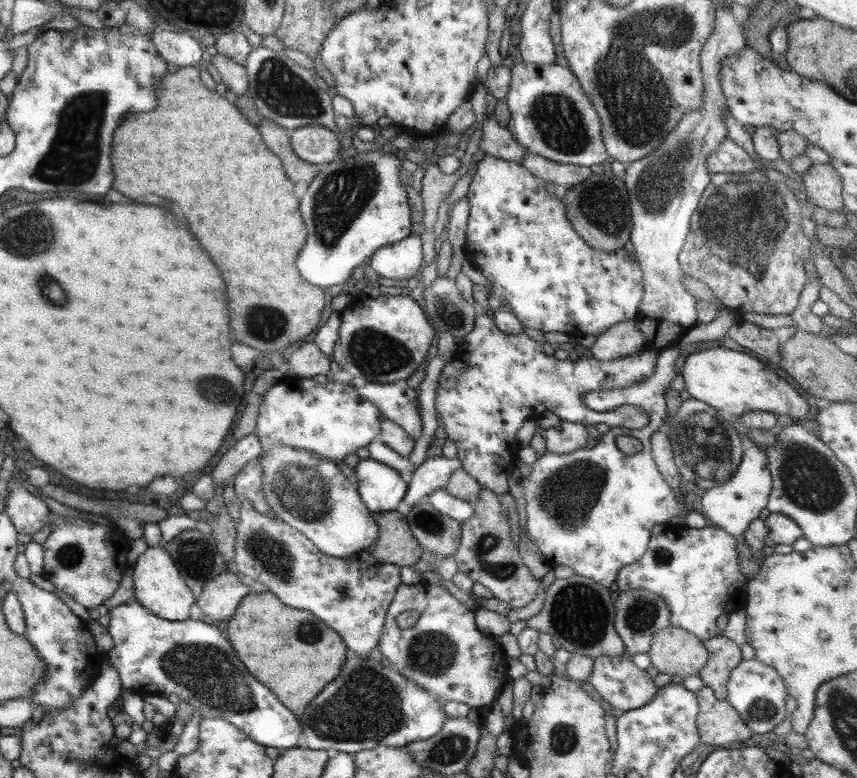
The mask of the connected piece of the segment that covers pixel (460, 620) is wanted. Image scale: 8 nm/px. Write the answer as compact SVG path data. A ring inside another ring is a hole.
M425 580L414 585L402 583L397 588L396 597L388 608L382 637L377 647L387 664L396 666L400 675L434 694L440 704L454 700L467 704L470 708L488 709L497 700L501 688L510 681L506 661L501 661L494 656L495 643L495 638L484 635L478 630L475 612L470 612L442 585ZM412 610L419 612L420 617L414 627L402 630L396 623L396 618L402 612Z

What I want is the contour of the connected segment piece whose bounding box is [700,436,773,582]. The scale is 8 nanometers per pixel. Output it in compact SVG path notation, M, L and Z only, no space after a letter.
M742 436L741 443L745 450L744 456L732 480L701 491L700 504L702 504L701 513L707 518L709 524L720 527L736 539L740 570L749 582L756 578L757 572L760 572L762 562L753 559L753 552L745 541L744 533L748 530L750 523L761 515L761 510L767 508L773 478L769 471L768 457L762 447L745 436Z

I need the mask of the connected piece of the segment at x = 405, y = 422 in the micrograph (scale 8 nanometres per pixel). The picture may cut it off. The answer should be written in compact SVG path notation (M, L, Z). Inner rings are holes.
M407 379L392 384L355 381L355 391L374 403L386 419L398 423L415 441L422 434L422 421L416 410L418 389L407 385Z

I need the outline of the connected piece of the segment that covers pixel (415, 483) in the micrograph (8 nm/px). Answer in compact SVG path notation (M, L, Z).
M441 455L426 458L413 471L413 476L407 486L403 501L412 507L416 501L426 497L429 492L444 489L449 483L451 474L459 468L461 468L461 462L457 457L450 459Z

